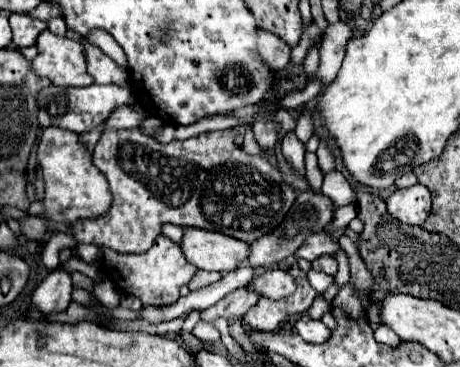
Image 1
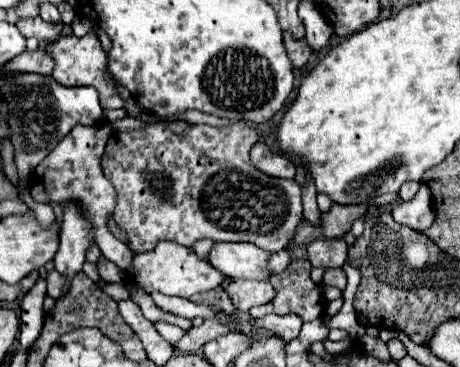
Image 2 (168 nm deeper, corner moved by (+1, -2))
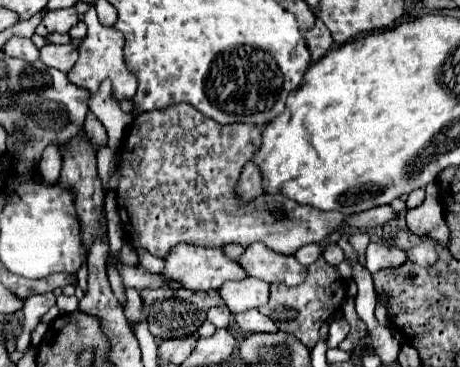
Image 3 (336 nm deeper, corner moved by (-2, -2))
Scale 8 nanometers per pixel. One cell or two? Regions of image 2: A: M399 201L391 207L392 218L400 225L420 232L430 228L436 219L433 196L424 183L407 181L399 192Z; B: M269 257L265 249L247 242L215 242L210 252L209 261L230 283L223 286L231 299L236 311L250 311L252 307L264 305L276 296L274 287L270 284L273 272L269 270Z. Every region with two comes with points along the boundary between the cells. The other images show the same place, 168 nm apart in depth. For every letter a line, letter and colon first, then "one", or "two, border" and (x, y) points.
A: two, border (421, 183), (418, 190), (409, 200), (399, 201)
B: two, border (230, 280), (236, 278), (268, 280)

